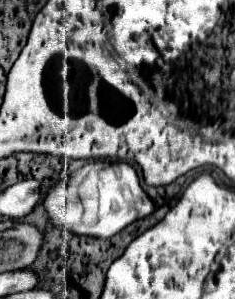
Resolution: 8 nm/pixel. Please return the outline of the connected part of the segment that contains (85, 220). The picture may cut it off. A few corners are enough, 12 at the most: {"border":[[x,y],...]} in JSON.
{"border":[[99,160],[43,196],[49,224],[111,238],[155,210],[135,168]]}

